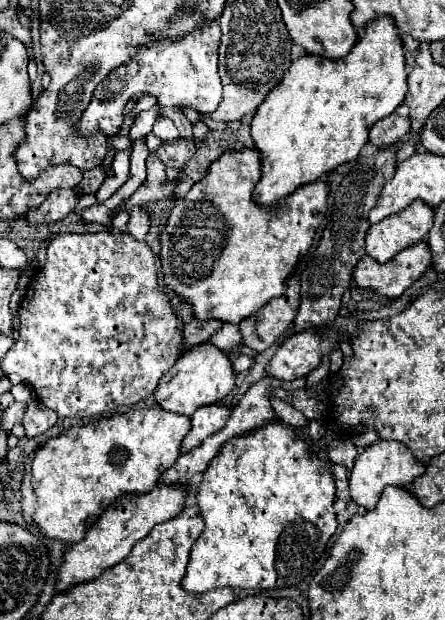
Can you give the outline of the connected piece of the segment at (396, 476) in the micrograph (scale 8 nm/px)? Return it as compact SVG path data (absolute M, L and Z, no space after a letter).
M377 440L375 444L367 446L355 460L355 466L349 474L349 494L355 504L363 506L365 510L375 508L379 496L387 484L395 486L409 486L417 476L425 472L425 464L421 464L413 452L397 440Z

